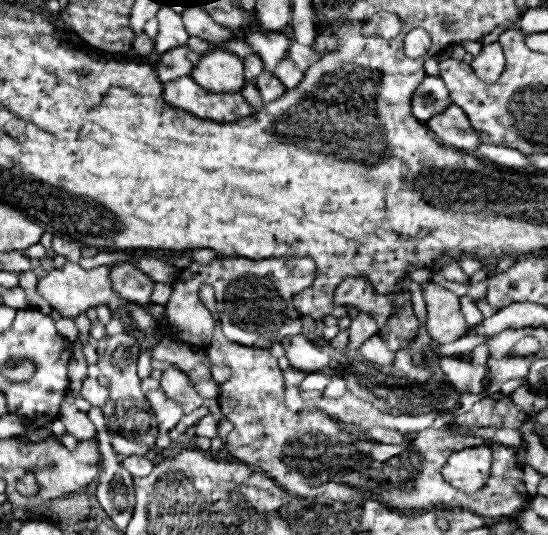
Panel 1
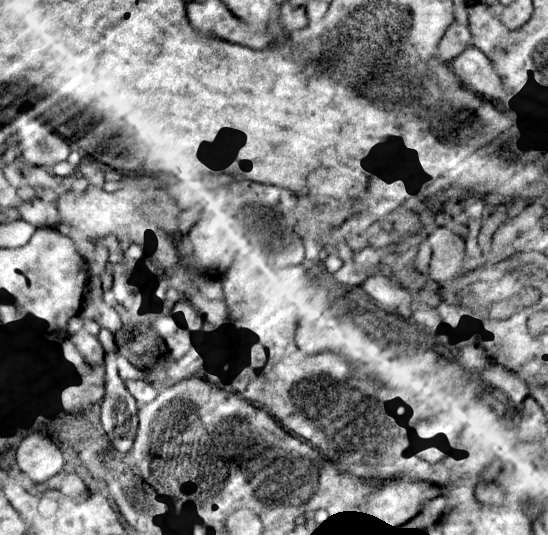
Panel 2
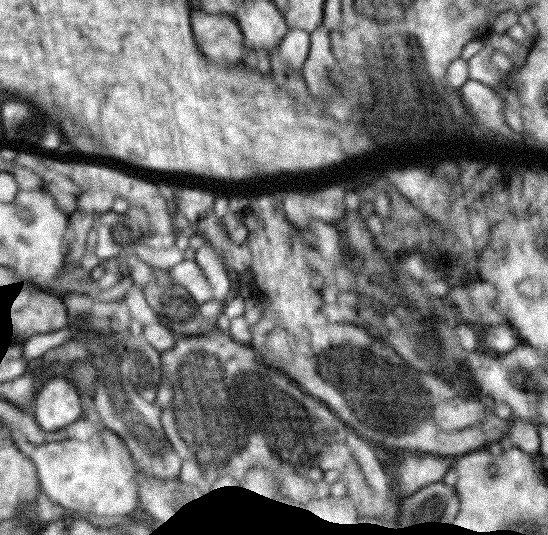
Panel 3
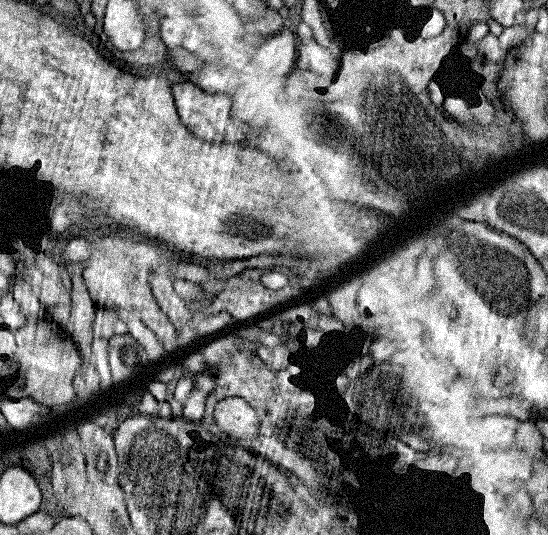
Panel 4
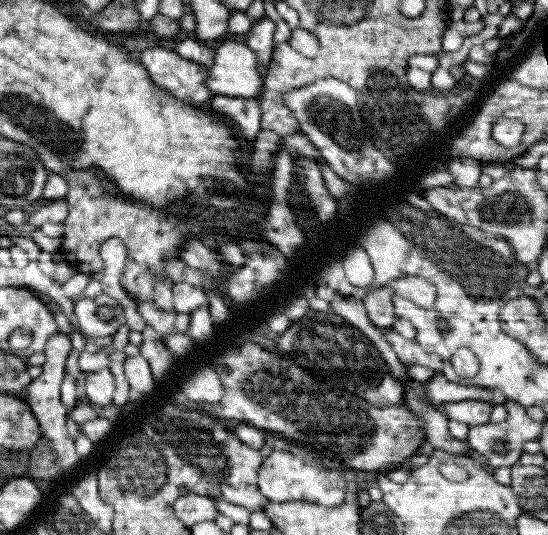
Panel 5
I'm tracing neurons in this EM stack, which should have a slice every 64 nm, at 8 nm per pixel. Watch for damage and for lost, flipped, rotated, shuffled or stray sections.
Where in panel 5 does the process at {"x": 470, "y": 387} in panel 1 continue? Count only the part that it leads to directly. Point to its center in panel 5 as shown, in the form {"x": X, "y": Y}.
{"x": 379, "y": 307}

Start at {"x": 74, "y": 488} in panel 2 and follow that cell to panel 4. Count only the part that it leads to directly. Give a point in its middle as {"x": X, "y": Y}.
{"x": 38, "y": 524}

